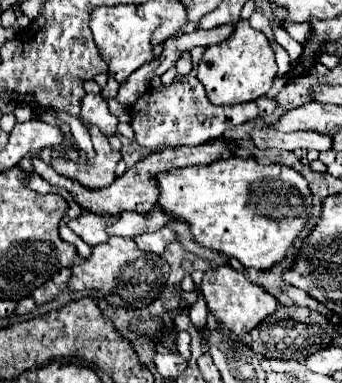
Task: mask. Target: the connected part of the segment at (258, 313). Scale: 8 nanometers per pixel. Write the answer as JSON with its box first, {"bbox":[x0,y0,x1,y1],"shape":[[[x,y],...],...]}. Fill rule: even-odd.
{"bbox":[200,264,278,334],"shape":[[[230,264],[216,266],[208,272],[204,272],[204,280],[200,284],[200,290],[208,302],[210,312],[228,328],[232,334],[246,334],[250,332],[256,324],[260,324],[268,314],[272,314],[278,308],[278,298],[266,292],[262,286],[252,284],[246,280],[242,270],[232,268]]]}

